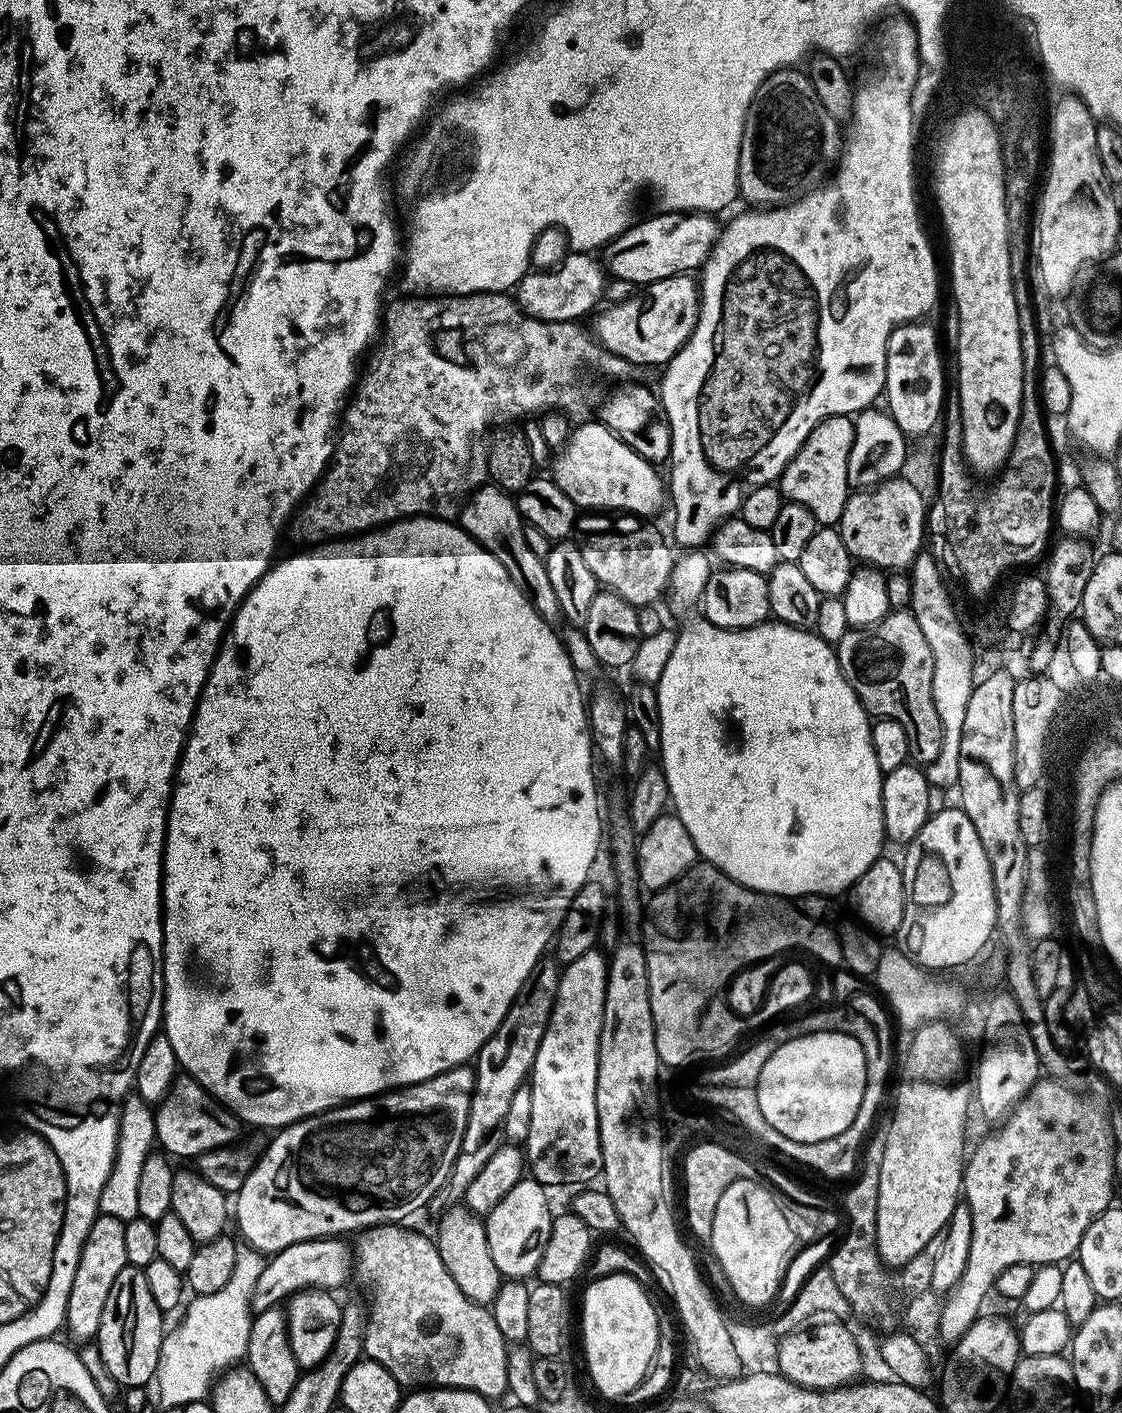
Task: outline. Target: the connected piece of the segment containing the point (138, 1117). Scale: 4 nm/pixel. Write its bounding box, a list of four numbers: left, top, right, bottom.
[99,1092,156,1221]

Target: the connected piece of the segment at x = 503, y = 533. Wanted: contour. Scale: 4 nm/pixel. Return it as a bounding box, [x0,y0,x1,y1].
[458,482,561,622]

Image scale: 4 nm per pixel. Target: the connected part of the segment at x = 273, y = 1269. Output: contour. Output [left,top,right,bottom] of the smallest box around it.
[252,1238,354,1313]

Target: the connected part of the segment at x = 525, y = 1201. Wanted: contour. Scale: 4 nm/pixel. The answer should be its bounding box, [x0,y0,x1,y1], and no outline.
[484,1178,554,1281]

